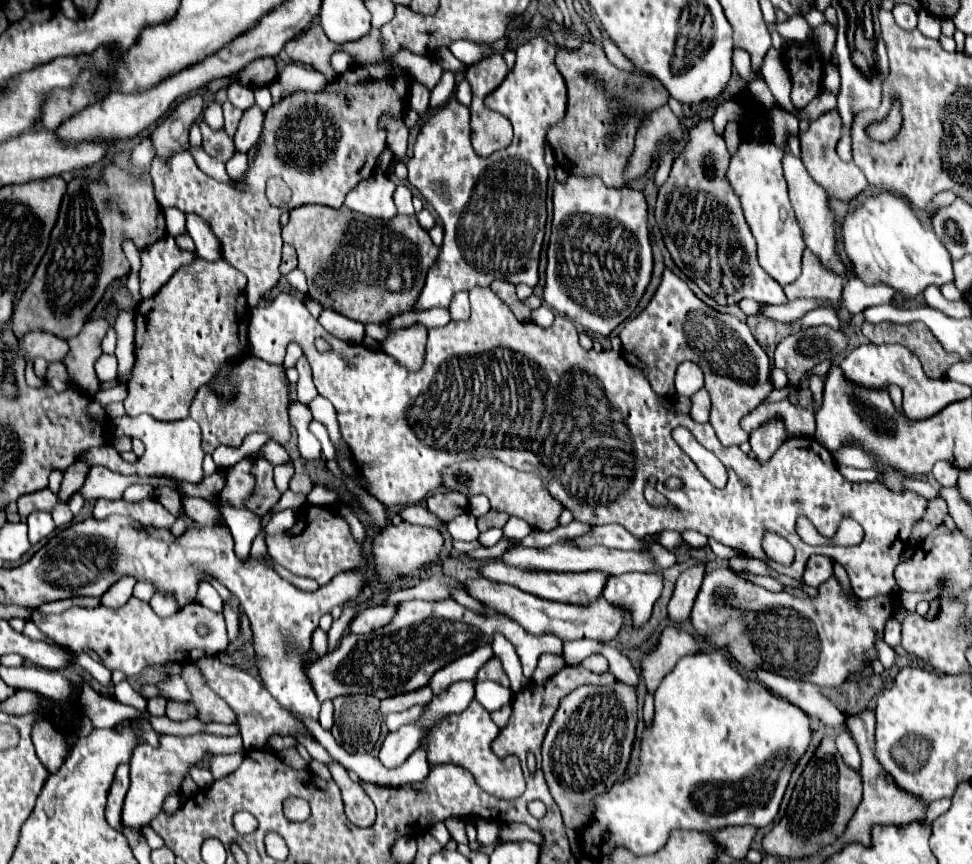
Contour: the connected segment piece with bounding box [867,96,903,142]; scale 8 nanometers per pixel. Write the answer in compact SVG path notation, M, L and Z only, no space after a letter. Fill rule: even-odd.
M893 96L893 106L887 112L887 116L881 122L869 124L867 134L877 142L889 142L899 134L901 124L903 124L903 116L901 116L901 108L899 108L899 100L897 100L897 96Z

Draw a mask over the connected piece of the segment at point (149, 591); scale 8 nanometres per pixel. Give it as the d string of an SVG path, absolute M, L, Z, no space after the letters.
M141 582L139 586L133 588L133 596L139 598L139 600L143 600L143 602L149 602L153 594L155 594L155 588L153 588L151 582Z

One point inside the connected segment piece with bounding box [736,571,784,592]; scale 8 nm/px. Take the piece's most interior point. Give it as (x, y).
(767, 582)

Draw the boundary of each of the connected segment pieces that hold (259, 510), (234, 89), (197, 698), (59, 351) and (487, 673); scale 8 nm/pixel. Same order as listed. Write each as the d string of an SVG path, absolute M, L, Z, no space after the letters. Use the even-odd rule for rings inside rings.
M259 458L255 468L251 470L251 474L255 476L255 488L251 492L251 496L243 502L243 506L247 510L251 510L253 514L257 514L261 520L269 520L271 508L279 502L281 492L277 490L275 482L273 482L273 466Z
M231 84L227 88L227 94L229 94L229 102L239 108L239 110L249 110L255 100L253 100L253 92L249 86L241 86L241 84Z
M195 664L183 666L183 678L193 694L193 704L199 710L199 720L203 722L223 722L223 724L237 724L237 714L229 708L225 700L221 700L199 676L199 670Z
M31 332L25 336L25 340L19 341L19 354L32 360L35 359L35 356L41 356L47 360L63 362L67 352L69 352L69 346L65 340L57 338L57 336L53 338L43 332Z
M497 656L491 658L491 660L479 670L477 680L493 680L493 682L499 682L501 686L509 688L509 678L507 678L507 674L505 674L505 670L503 670L503 666L501 666L501 660L499 660Z

